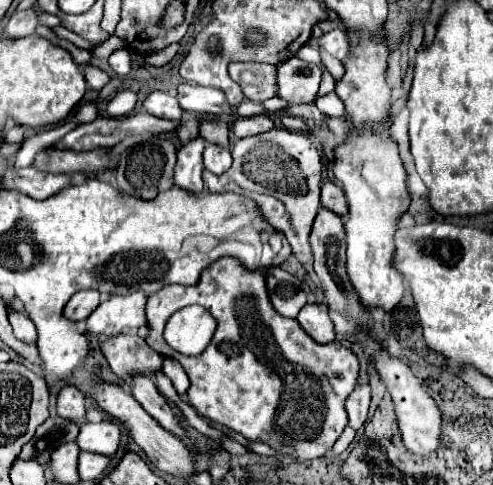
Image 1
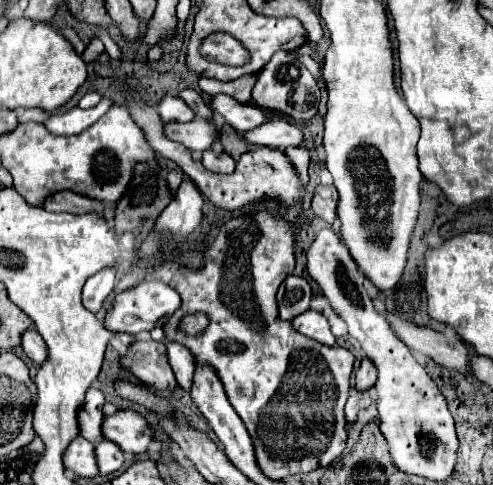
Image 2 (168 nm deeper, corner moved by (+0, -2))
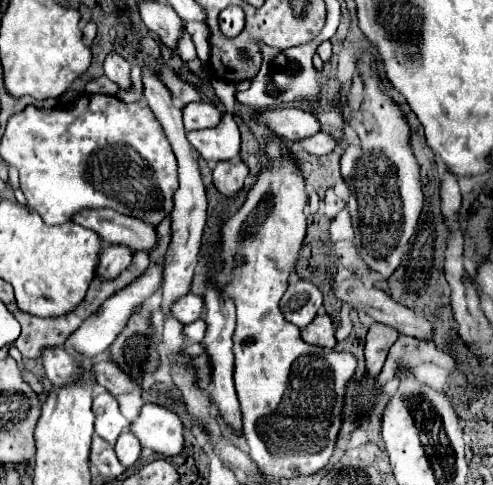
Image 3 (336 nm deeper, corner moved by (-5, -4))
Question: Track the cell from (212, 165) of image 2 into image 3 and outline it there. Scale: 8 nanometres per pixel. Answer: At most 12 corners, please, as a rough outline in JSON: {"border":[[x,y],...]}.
{"border":[[218,162],[214,186],[226,198],[244,188],[248,166]]}

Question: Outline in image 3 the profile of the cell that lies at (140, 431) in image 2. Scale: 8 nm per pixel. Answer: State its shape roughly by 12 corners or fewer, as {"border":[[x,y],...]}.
{"border":[[146,404],[130,430],[164,456],[184,450],[184,424],[164,406]]}

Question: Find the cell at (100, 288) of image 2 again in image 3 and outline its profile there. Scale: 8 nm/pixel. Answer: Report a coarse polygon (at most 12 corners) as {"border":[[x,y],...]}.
{"border":[[122,244],[100,250],[98,274],[116,278],[130,266],[132,248]]}

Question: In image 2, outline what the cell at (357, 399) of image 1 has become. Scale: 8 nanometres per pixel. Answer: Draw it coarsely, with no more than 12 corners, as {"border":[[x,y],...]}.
{"border":[[365,358],[355,374],[355,390],[367,392],[377,378],[375,366]]}

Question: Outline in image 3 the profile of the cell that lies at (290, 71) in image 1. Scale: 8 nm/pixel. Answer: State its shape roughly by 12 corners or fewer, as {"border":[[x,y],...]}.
{"border":[[260,46],[262,68],[238,102],[318,106],[312,50]]}

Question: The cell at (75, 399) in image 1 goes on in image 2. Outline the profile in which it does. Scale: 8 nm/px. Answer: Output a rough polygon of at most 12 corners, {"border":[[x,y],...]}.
{"border":[[97,388],[85,394],[79,434],[101,440],[105,398]]}

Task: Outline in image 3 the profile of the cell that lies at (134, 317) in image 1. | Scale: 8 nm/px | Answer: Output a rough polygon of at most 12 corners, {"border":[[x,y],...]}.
{"border":[[188,294],[172,306],[182,324],[192,324],[202,316],[204,300]]}

